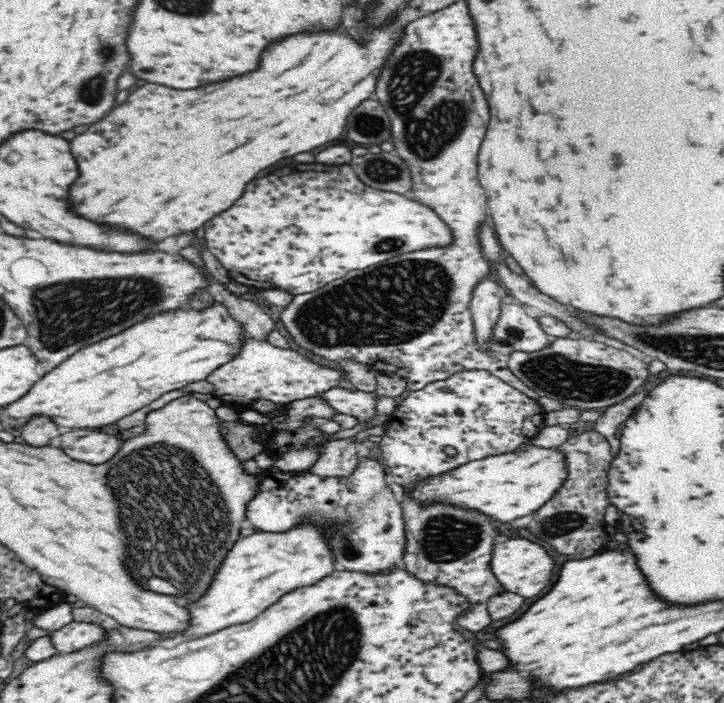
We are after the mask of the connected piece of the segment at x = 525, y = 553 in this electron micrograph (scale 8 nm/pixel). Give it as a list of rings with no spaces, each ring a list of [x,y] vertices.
[[[500,538],[494,548],[492,548],[492,572],[496,574],[496,578],[504,584],[506,590],[516,592],[524,598],[534,598],[540,596],[552,582],[554,576],[554,560],[552,556],[548,556],[548,552],[530,540],[522,540],[522,538]]]

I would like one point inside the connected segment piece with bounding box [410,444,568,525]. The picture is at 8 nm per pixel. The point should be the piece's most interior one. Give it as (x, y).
(508, 486)

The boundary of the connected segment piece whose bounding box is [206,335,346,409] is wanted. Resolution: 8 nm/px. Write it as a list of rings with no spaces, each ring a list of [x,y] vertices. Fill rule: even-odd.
[[[247,335],[236,358],[216,368],[212,374],[208,374],[206,380],[213,384],[212,393],[222,402],[244,409],[250,408],[251,404],[260,398],[270,400],[281,407],[292,401],[316,397],[317,394],[326,392],[346,380],[346,373],[338,368],[318,364],[298,351],[282,349],[267,340],[256,340]]]

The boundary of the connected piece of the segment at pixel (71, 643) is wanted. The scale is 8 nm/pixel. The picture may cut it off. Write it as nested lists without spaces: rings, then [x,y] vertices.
[[[73,620],[70,624],[49,633],[49,637],[58,654],[68,654],[103,641],[106,633],[99,624]]]

